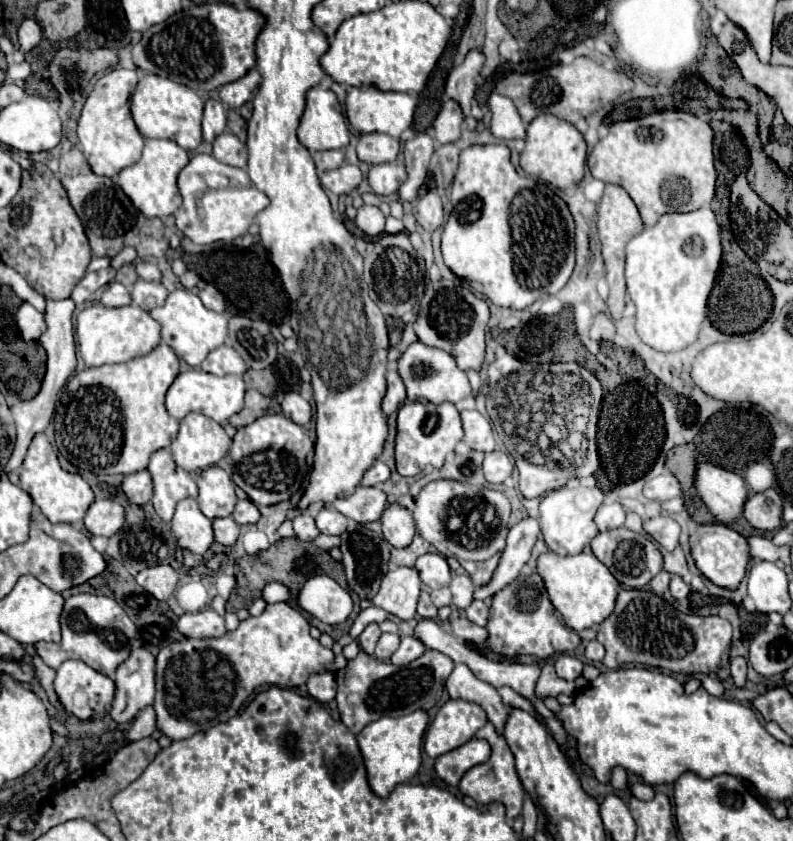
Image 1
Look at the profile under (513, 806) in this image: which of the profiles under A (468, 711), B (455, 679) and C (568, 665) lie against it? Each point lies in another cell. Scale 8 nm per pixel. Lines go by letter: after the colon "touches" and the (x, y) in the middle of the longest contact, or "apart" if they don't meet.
A: touches (480, 727)
B: touches (494, 726)
C: apart

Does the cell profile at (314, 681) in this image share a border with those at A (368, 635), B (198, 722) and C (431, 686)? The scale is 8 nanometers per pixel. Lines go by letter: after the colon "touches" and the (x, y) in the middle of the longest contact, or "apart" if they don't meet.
A: apart
B: touches (313, 674)
C: touches (336, 684)

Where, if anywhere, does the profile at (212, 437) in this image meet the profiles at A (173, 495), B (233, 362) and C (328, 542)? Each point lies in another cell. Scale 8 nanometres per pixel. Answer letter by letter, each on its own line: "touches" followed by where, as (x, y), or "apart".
A: touches (175, 462)
B: apart
C: apart

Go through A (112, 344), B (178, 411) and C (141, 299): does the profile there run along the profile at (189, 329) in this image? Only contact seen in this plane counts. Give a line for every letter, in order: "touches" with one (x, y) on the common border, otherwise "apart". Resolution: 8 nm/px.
A: touches (156, 322)
B: touches (188, 362)
C: touches (158, 306)

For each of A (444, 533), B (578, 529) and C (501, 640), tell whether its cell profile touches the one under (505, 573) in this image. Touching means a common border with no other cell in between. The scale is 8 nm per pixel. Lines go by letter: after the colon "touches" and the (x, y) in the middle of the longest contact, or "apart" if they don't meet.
A: touches (494, 569)
B: touches (539, 526)
C: touches (506, 585)

